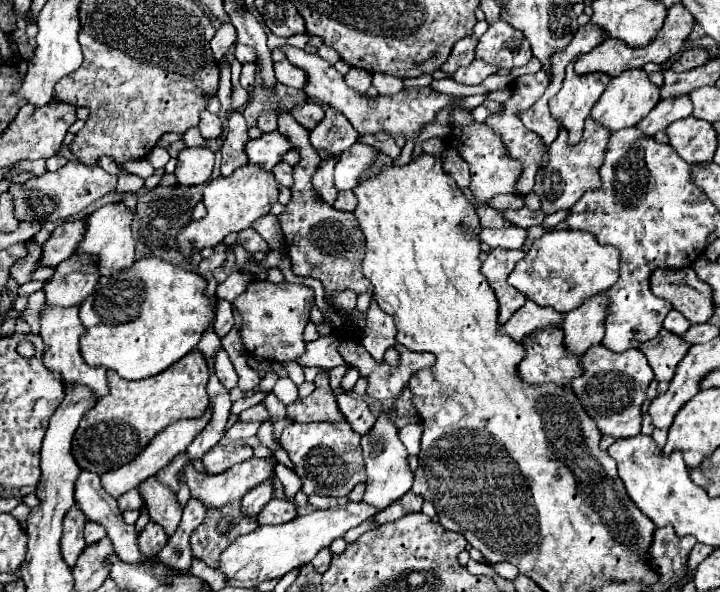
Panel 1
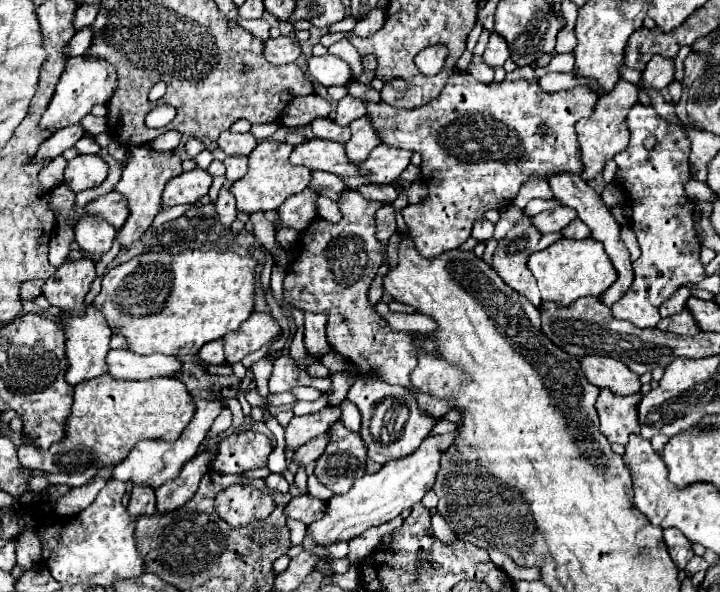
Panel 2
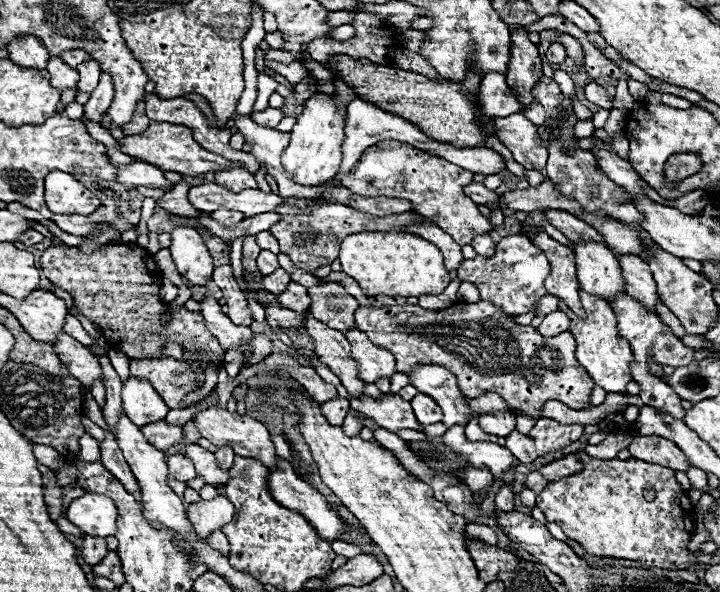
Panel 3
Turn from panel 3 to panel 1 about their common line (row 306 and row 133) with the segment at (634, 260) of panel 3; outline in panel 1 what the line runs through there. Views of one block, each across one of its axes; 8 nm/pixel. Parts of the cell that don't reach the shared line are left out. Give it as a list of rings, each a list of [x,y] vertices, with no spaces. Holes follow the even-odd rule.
[[[670,96],[664,98],[656,104],[656,108],[644,118],[640,120],[638,128],[646,134],[646,136],[654,136],[660,130],[666,130],[672,122],[688,118],[692,114],[692,102],[690,96]]]

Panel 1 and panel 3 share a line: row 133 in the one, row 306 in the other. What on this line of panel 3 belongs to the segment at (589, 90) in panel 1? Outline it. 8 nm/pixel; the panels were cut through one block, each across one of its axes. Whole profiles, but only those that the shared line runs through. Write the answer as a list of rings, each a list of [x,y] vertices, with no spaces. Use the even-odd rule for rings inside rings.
[[[538,228],[536,234],[530,234],[526,230],[522,230],[522,234],[530,236],[530,240],[546,252],[550,266],[552,266],[552,274],[546,278],[546,290],[548,294],[560,298],[576,316],[584,318],[584,308],[580,304],[578,298],[578,278],[576,278],[576,256],[572,252],[572,248],[552,240],[542,228]]]

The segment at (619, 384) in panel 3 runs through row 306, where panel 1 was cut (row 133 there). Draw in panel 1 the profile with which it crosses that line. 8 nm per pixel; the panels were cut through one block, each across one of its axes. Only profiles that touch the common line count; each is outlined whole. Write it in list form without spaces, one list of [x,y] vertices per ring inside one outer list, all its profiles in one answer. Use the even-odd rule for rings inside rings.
[[[590,116],[586,118],[586,126],[584,126],[584,136],[576,146],[568,144],[568,130],[560,130],[558,138],[552,142],[550,146],[550,164],[548,168],[540,168],[536,174],[536,186],[534,192],[540,196],[542,200],[542,210],[552,214],[558,212],[562,208],[572,208],[586,190],[594,190],[600,188],[600,166],[604,162],[604,152],[606,152],[606,144],[610,138],[610,130],[604,128],[602,124],[598,124],[596,120],[592,120]]]

